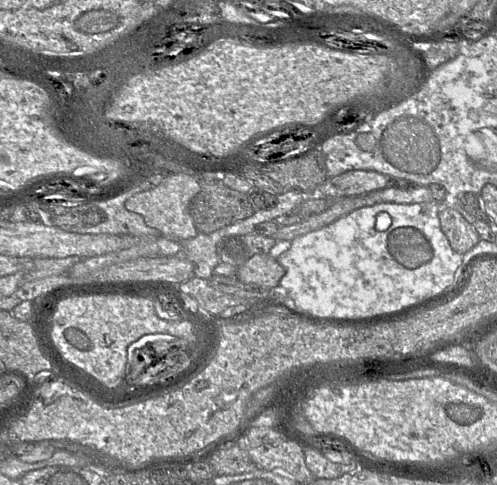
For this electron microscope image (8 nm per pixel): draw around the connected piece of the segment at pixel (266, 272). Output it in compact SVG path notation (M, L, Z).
M256 254L238 267L236 277L243 283L277 288L285 269L269 254Z

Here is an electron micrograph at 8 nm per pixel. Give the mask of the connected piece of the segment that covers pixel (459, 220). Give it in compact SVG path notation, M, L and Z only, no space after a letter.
M442 207L438 217L440 228L455 252L465 254L479 242L479 236L472 225L455 209Z

